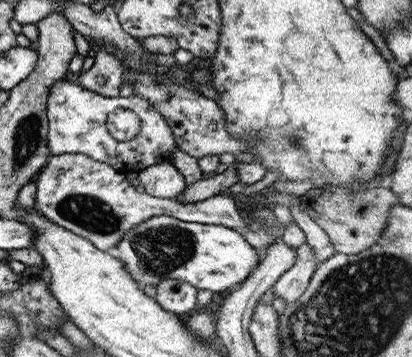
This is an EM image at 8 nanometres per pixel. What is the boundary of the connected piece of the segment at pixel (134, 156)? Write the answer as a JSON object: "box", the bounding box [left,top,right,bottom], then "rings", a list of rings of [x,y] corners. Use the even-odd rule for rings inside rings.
{"box":[46,78,177,172],"rings":[[[63,78],[51,85],[46,103],[47,146],[52,156],[62,153],[81,153],[87,155],[93,161],[104,163],[117,171],[131,169],[139,172],[152,165],[169,162],[177,147],[167,121],[163,118],[163,115],[160,115],[160,112],[157,112],[151,106],[151,103],[145,97],[137,96],[136,94],[128,97],[102,97],[97,93],[84,89],[78,83],[74,84]],[[118,108],[133,111],[139,119],[140,129],[132,140],[116,141],[106,129],[107,115]]]}

